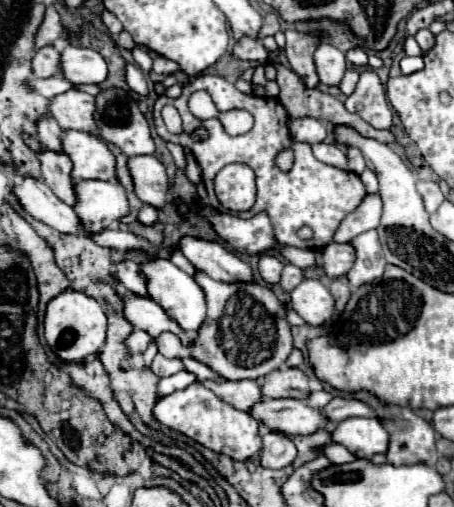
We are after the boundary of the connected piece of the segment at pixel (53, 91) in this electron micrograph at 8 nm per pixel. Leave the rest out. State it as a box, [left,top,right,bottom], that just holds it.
[29,76,75,100]

